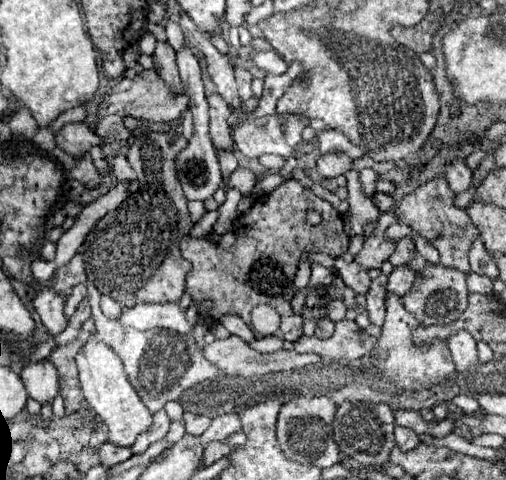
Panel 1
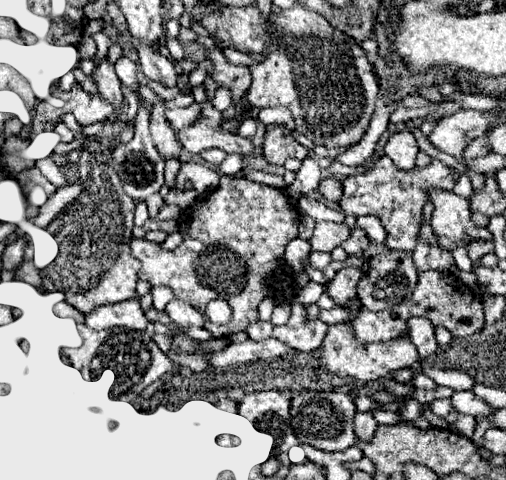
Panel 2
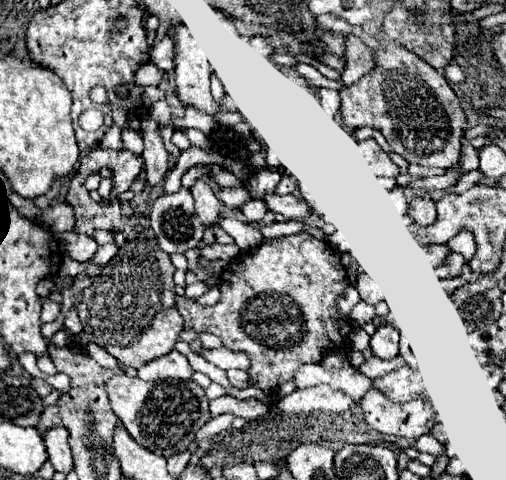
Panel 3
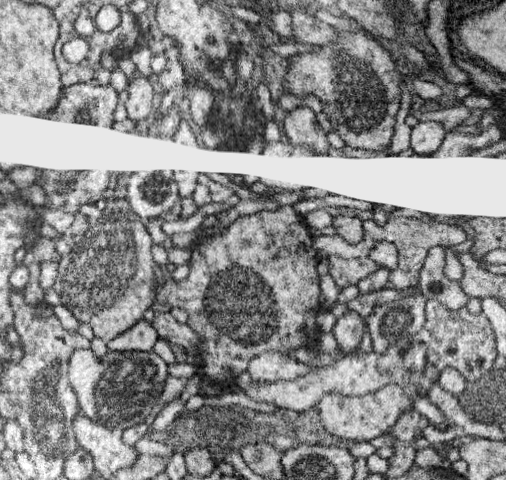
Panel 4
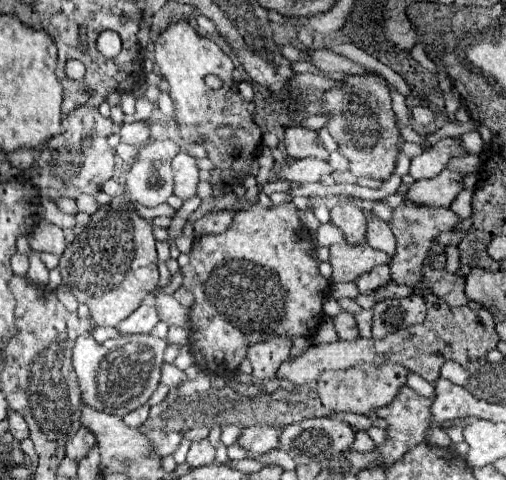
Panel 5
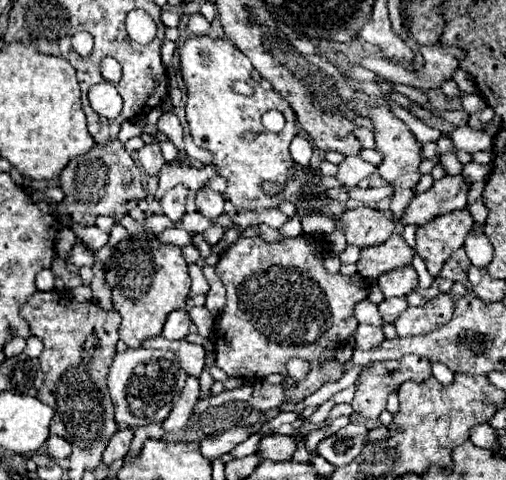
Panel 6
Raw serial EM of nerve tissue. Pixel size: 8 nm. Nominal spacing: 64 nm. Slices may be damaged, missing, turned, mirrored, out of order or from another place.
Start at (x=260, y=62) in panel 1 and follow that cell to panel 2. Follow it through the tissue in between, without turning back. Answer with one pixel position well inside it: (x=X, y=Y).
(x=237, y=78)

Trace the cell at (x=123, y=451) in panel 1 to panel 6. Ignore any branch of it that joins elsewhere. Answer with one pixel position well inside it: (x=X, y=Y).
(x=119, y=445)

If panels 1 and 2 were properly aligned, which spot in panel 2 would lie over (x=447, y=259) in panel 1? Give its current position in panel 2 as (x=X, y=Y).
(x=397, y=239)

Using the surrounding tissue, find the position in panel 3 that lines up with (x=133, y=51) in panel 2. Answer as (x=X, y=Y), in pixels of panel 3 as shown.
(x=179, y=100)

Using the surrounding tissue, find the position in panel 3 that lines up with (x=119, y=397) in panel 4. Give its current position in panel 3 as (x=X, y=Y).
(x=161, y=424)

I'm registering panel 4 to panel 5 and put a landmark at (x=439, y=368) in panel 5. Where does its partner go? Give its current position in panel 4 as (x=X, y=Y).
(x=438, y=382)

